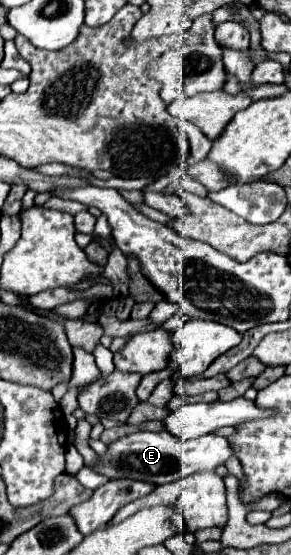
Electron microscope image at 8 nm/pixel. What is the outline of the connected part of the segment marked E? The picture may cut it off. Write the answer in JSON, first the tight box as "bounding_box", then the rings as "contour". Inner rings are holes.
{"bounding_box":[94,431,236,485],"contour":[[[138,431],[126,437],[120,437],[118,441],[108,445],[108,451],[100,455],[100,465],[94,467],[94,471],[106,475],[108,479],[118,479],[118,477],[130,477],[154,485],[164,485],[178,481],[182,477],[188,477],[192,473],[202,473],[202,471],[216,471],[216,467],[226,465],[230,457],[234,457],[236,451],[232,451],[232,443],[228,437],[210,433],[198,439],[188,439],[180,441],[178,437],[172,437],[168,431],[152,433],[152,431]]]}

